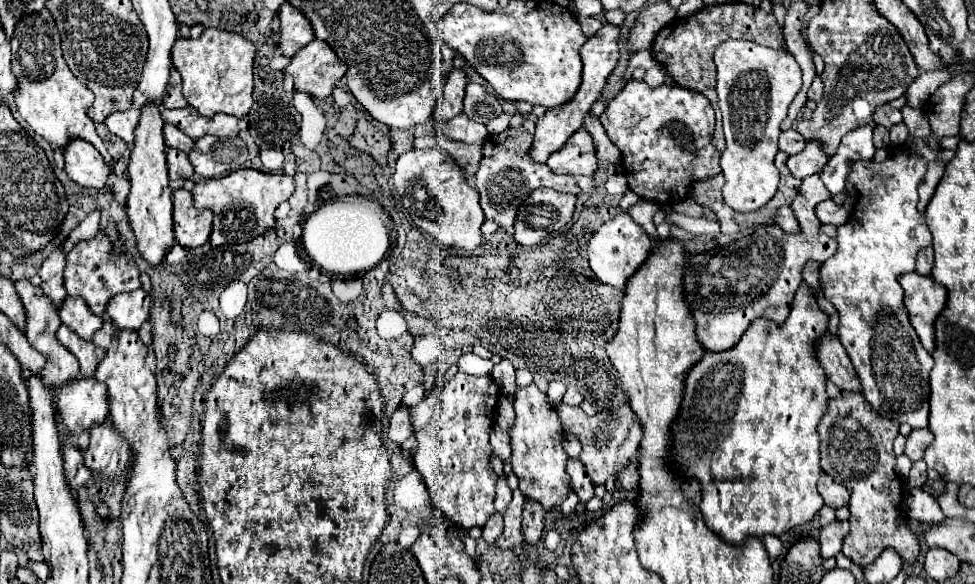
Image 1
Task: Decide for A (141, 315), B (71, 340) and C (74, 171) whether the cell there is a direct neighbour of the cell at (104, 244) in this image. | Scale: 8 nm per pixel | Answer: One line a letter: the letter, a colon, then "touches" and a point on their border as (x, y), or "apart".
A: touches (116, 295)
B: apart
C: apart

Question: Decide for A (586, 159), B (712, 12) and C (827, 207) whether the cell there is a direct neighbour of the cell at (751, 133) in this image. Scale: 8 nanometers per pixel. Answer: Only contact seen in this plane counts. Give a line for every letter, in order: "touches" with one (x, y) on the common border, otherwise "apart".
A: apart
B: touches (737, 39)
C: apart

